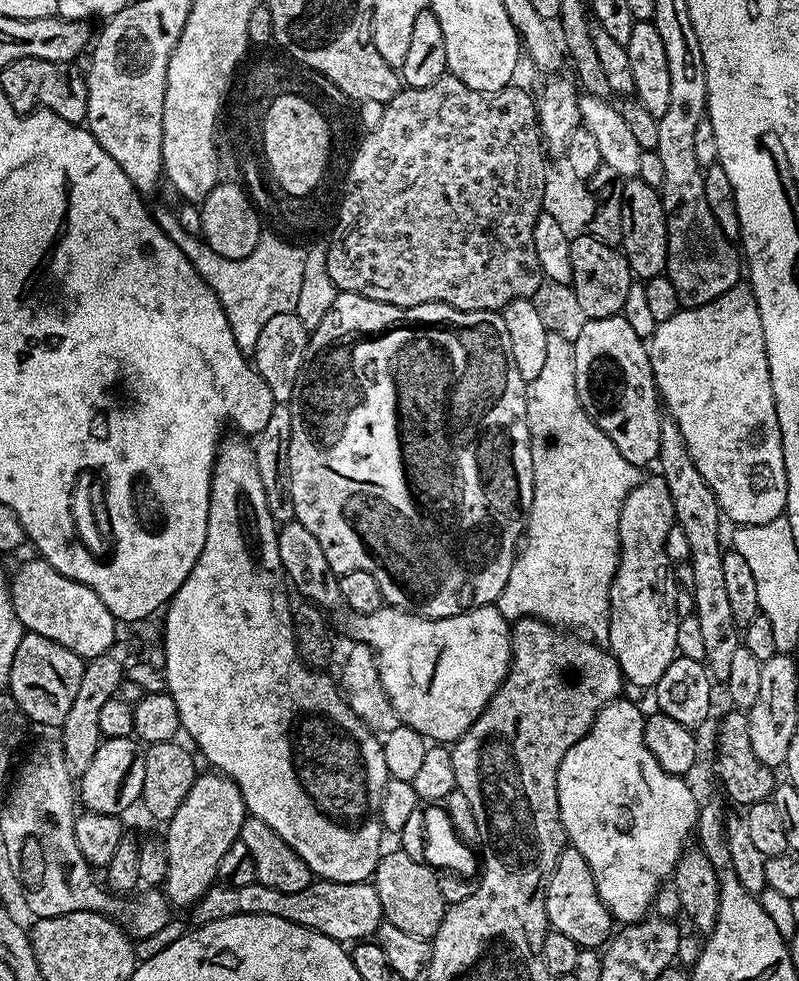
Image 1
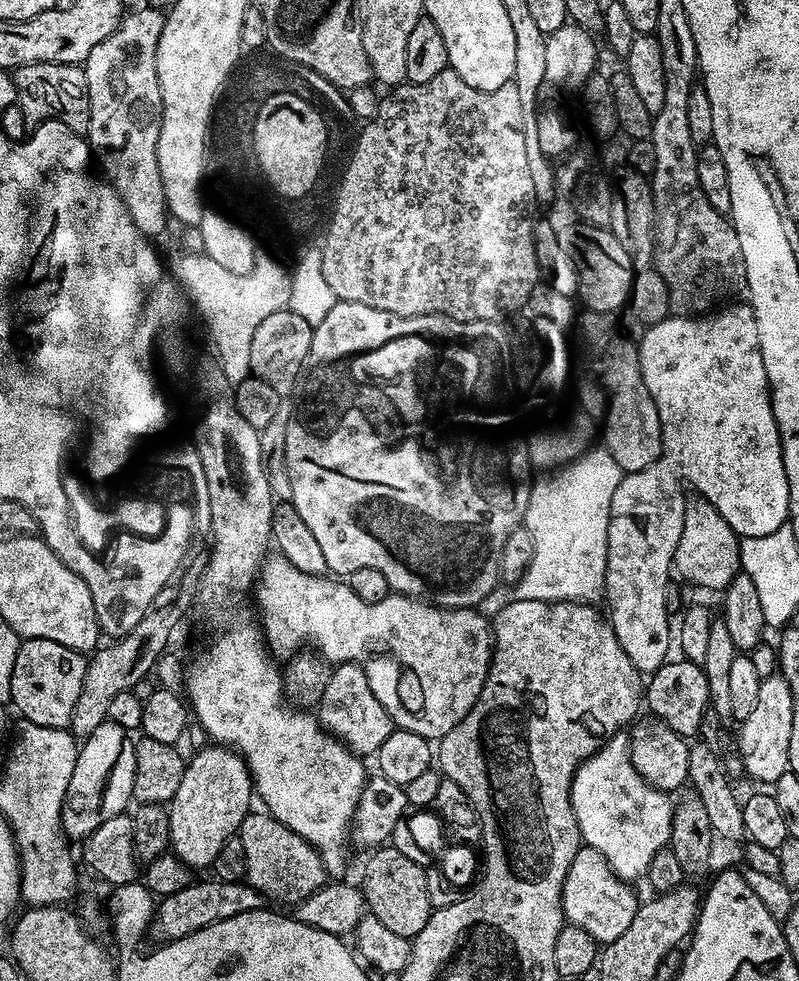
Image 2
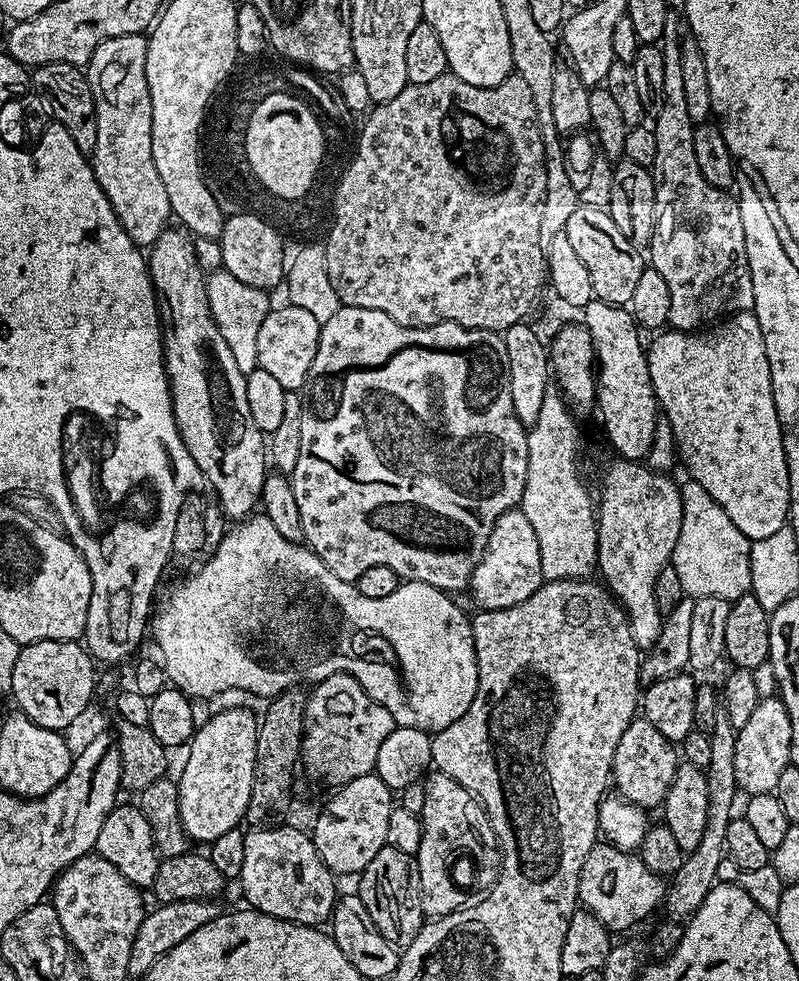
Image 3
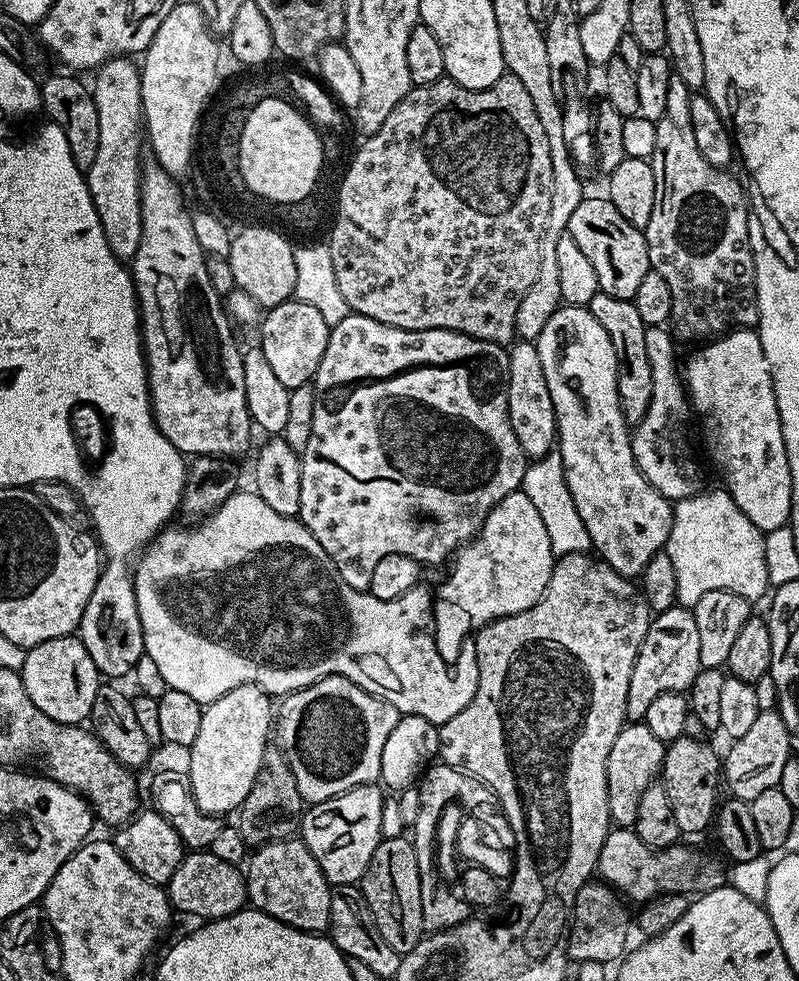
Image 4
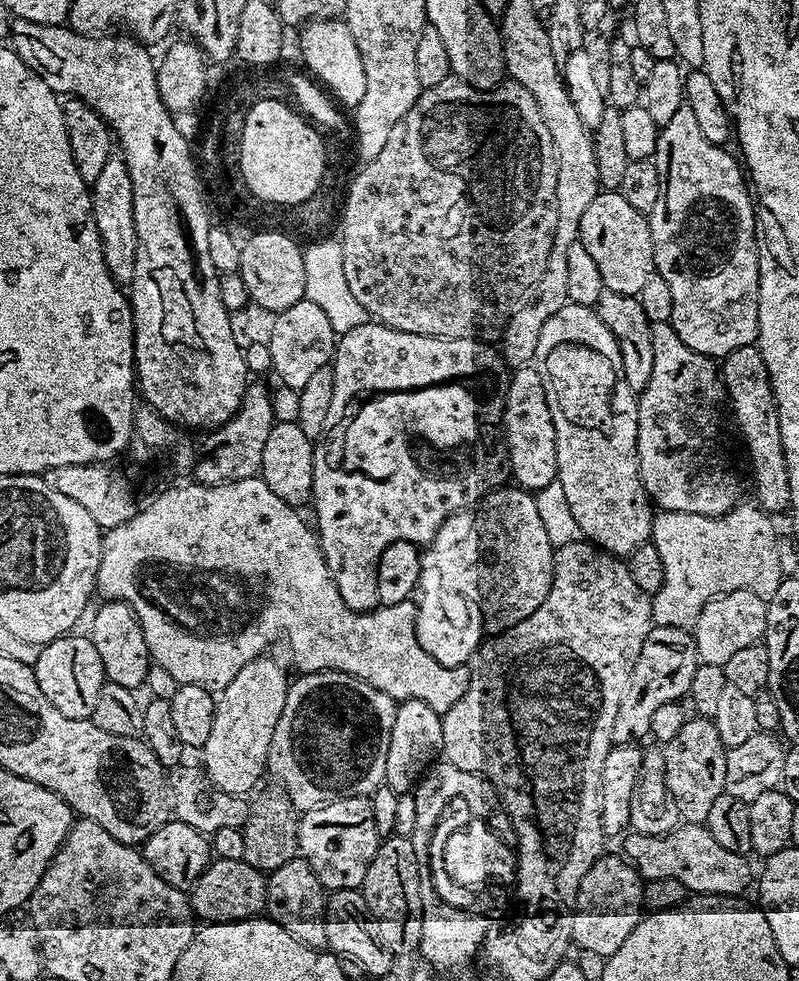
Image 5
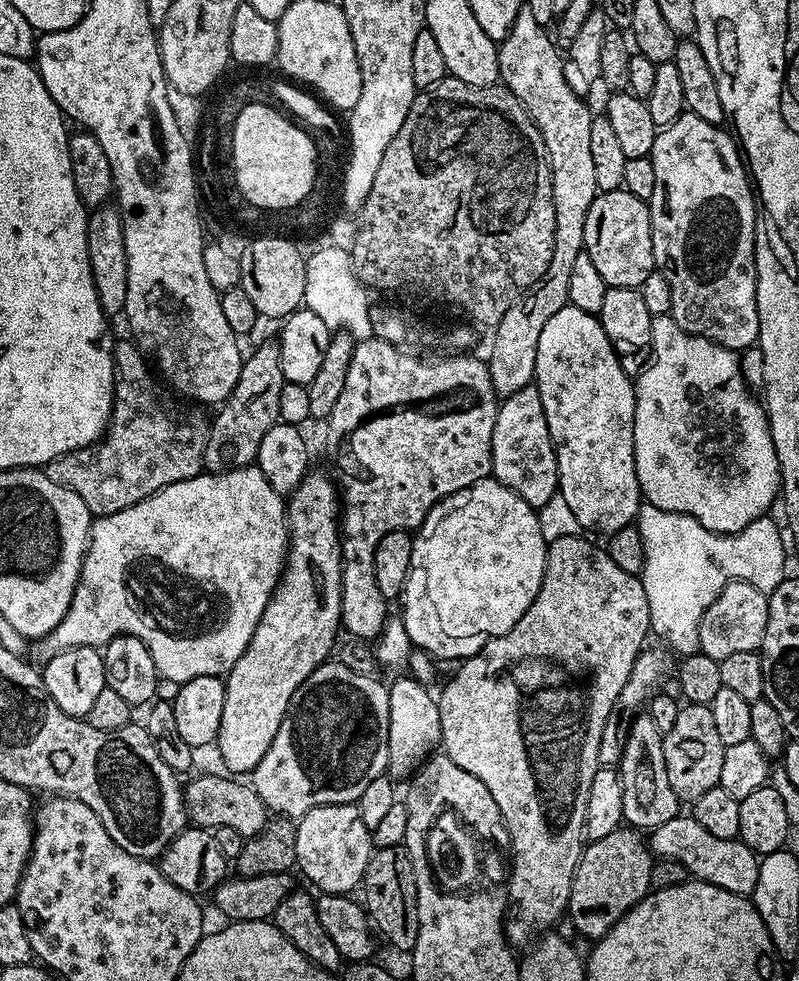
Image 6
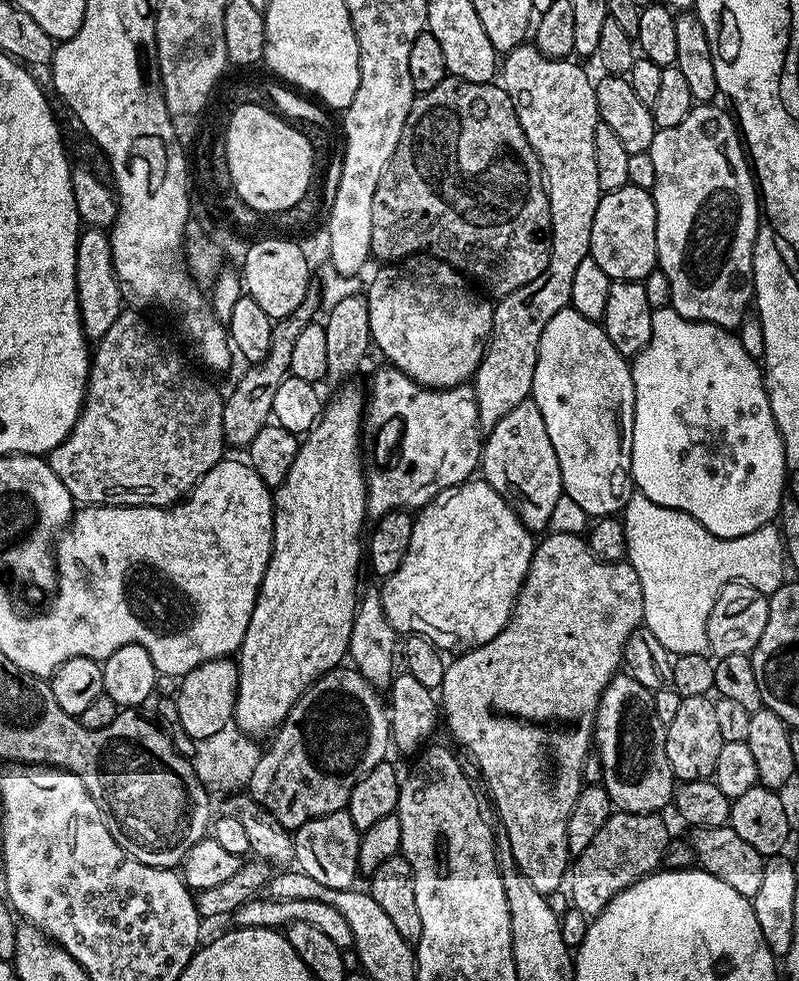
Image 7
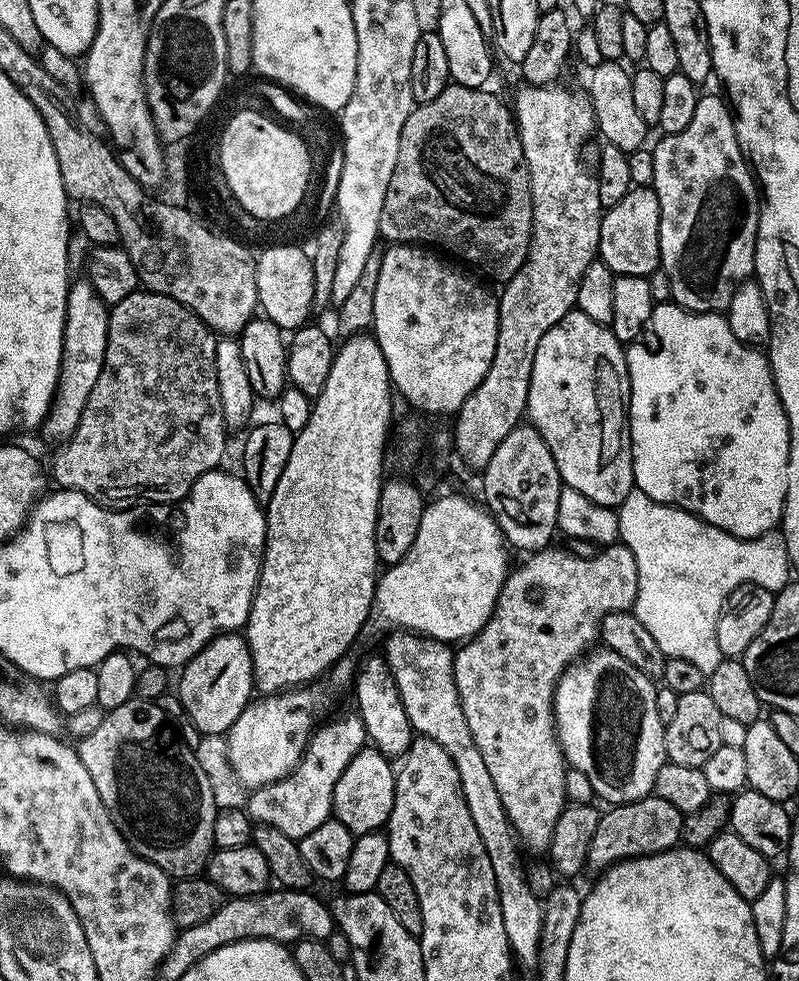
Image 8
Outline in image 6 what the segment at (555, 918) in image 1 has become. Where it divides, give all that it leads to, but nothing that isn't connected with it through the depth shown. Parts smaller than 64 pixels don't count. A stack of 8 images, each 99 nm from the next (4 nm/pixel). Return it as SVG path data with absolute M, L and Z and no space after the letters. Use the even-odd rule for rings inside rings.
M691 814L675 816L670 818L670 822L662 822L662 826L651 829L650 847L653 857L682 862L682 866L686 866L689 877L704 880L707 884L713 884L722 890L730 890L730 894L751 897L754 886L758 886L758 870L760 869L761 857L757 852L750 850L750 846L746 846L739 838L727 840L710 834L710 830L706 830L706 826L698 823L696 817Z

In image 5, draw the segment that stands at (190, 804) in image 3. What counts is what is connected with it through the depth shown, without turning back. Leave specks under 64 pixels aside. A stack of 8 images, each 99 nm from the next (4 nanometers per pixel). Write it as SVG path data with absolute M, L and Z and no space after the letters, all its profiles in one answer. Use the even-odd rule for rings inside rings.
M265 654L242 666L242 670L234 674L234 682L223 688L216 700L214 726L210 726L210 738L206 738L202 749L202 767L211 780L227 792L251 793L261 783L260 775L266 772L268 747L274 726L278 718L282 718L290 683L290 676L270 657Z

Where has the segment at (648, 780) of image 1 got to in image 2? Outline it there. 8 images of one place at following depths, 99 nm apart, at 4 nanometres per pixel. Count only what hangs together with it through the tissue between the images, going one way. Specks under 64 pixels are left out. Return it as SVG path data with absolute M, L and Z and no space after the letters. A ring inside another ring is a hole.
M617 734L606 740L592 756L577 768L572 779L572 809L578 822L580 839L587 847L598 850L612 867L612 873L622 880L636 882L648 871L650 862L658 850L669 847L672 838L672 809L674 800L669 793L650 786L638 774L630 758L628 736Z

